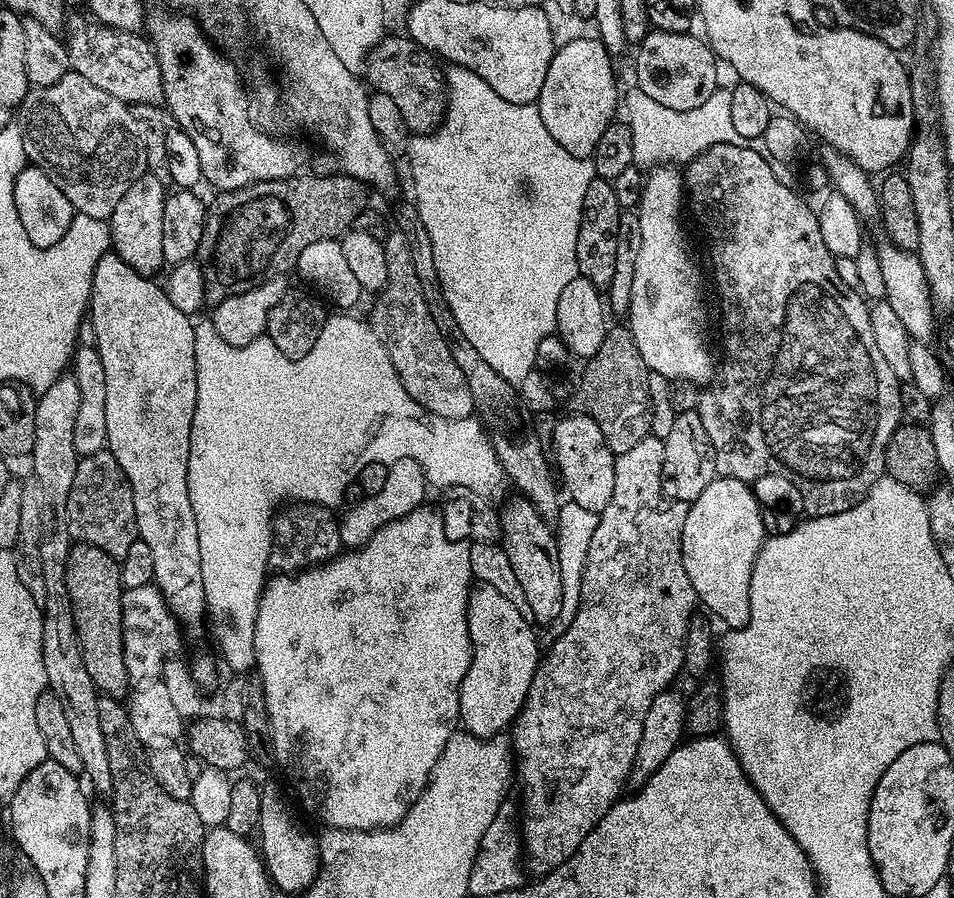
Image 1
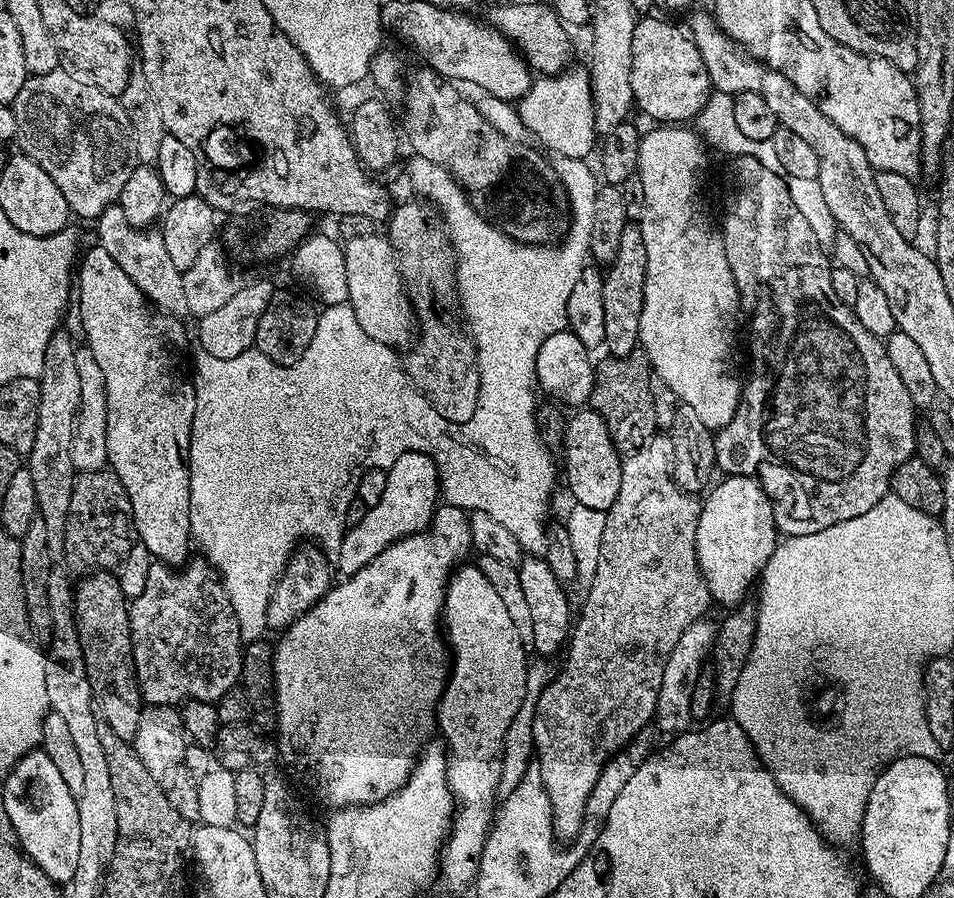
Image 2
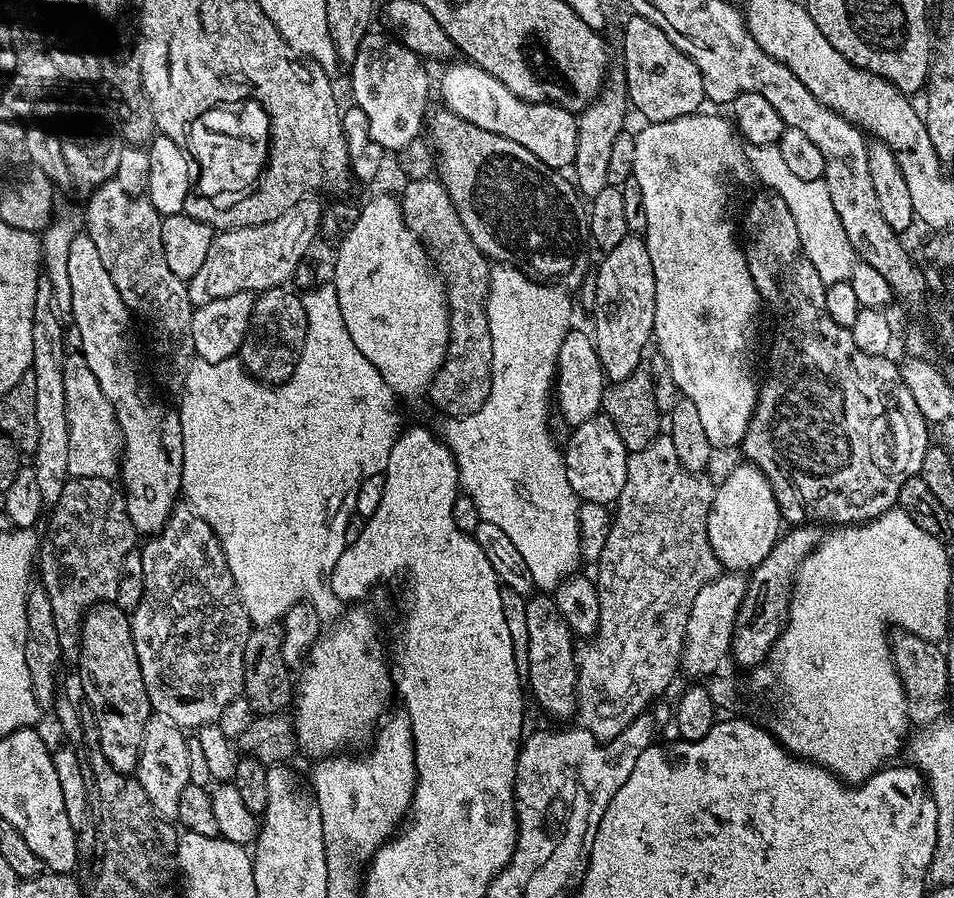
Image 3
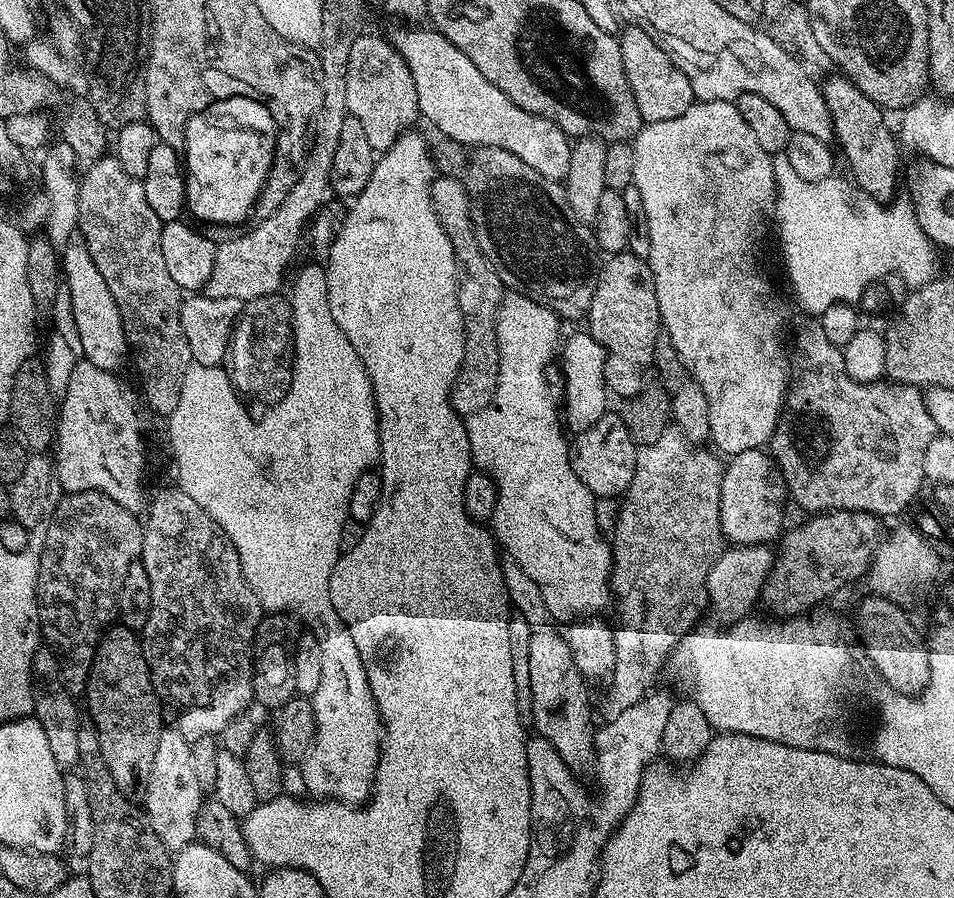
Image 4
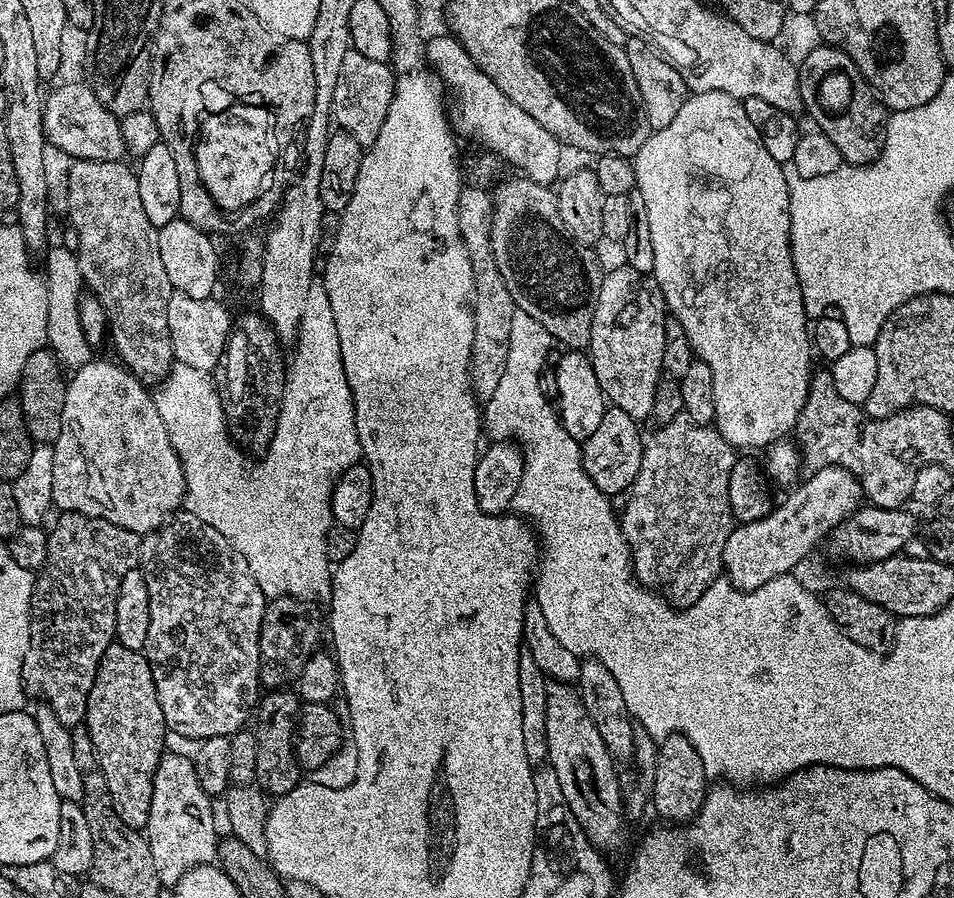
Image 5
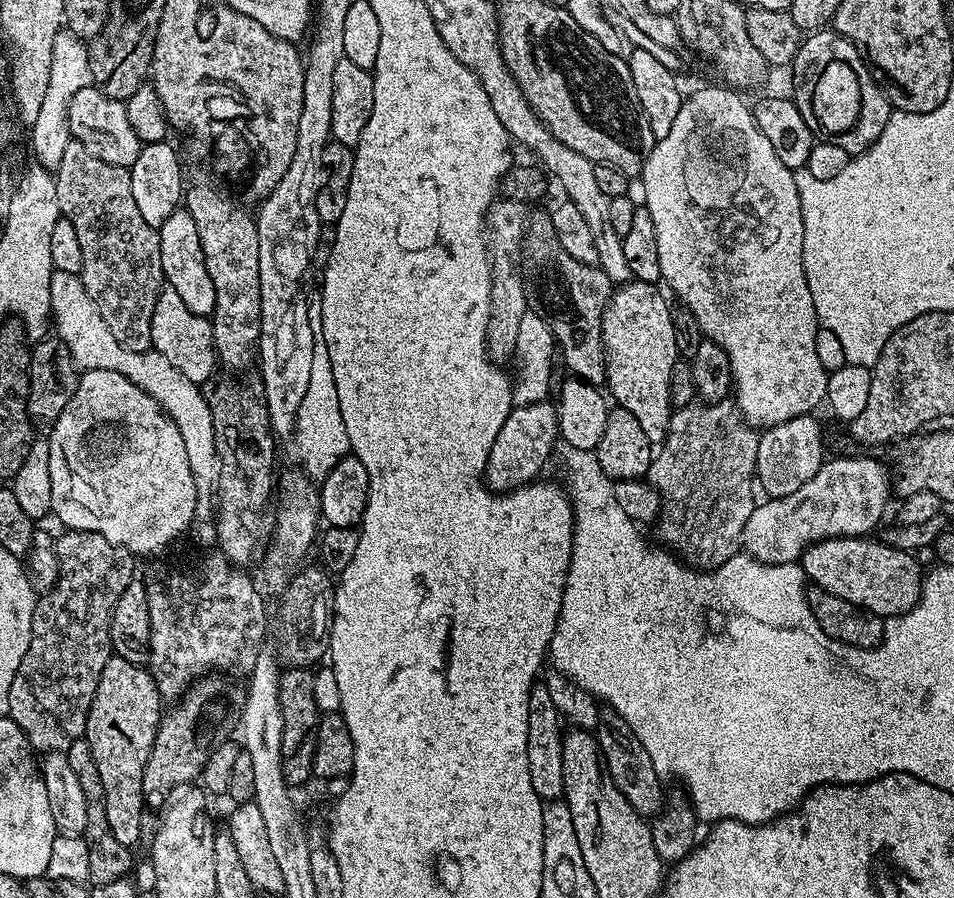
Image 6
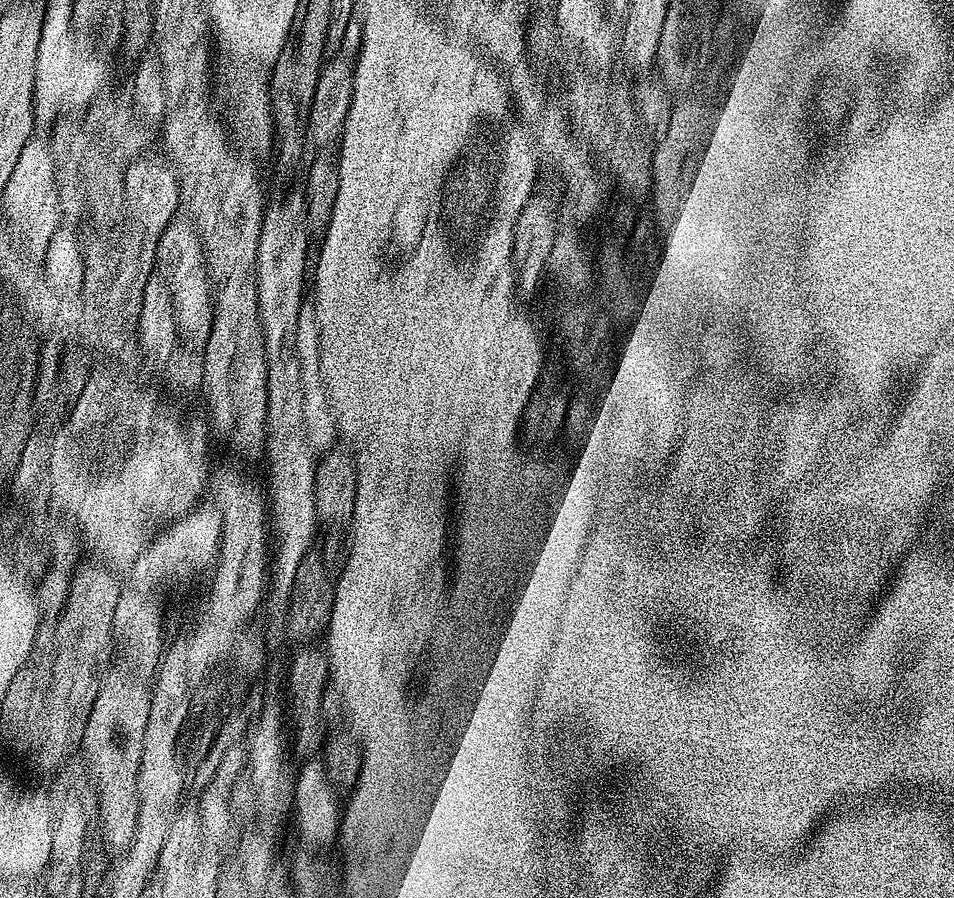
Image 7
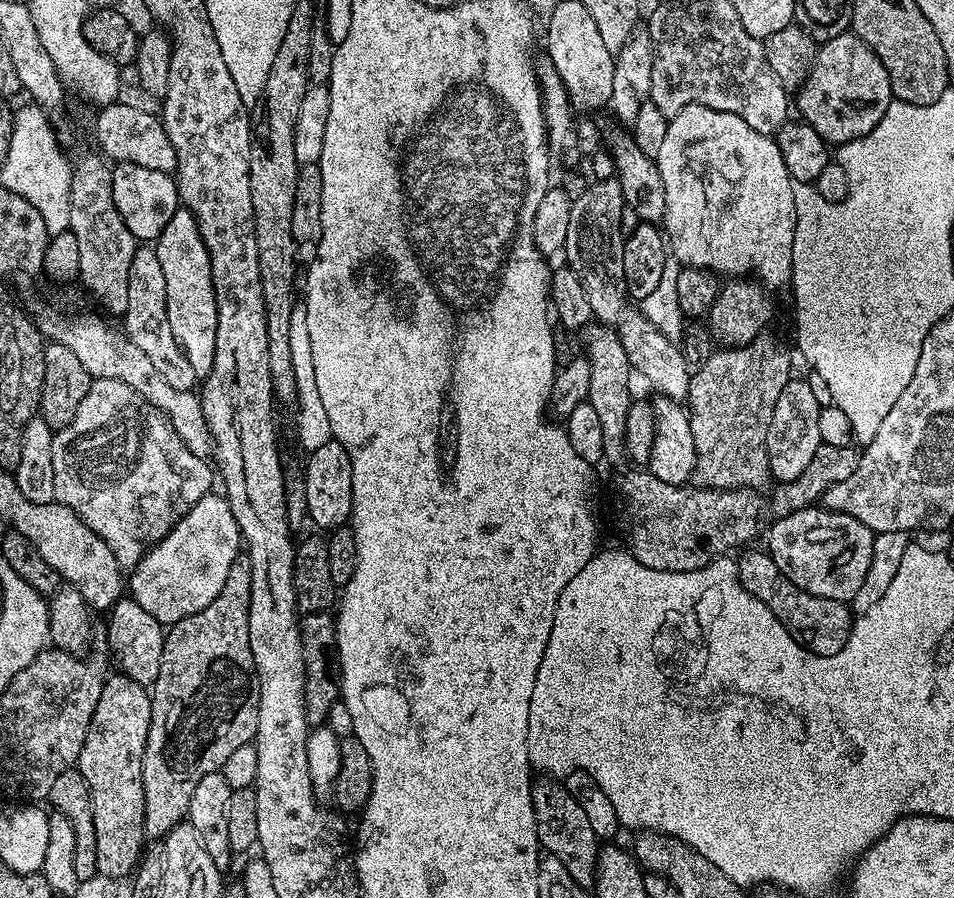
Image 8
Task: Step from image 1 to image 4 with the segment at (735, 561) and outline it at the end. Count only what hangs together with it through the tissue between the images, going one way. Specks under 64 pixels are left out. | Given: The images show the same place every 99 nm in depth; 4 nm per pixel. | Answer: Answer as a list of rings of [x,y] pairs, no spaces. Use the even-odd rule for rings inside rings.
[[[744,450],[725,465],[719,518],[725,539],[737,544],[762,544],[775,541],[783,531],[786,485],[772,458],[763,450]]]

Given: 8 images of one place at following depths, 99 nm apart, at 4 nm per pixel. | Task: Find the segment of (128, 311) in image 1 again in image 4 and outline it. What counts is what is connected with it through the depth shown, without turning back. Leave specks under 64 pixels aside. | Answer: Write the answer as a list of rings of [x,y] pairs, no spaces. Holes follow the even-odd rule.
[[[78,230],[70,234],[64,246],[59,249],[58,255],[63,283],[72,295],[72,326],[76,339],[80,341],[80,352],[83,359],[107,372],[119,373],[120,367],[123,366],[124,360],[126,364],[126,357],[129,355],[128,339],[124,337],[122,326],[122,314],[118,314],[118,302],[114,302],[114,294],[110,294],[110,289],[106,287],[106,281],[102,279],[98,266],[94,266],[94,258],[90,258],[90,250],[86,250],[84,235]]]

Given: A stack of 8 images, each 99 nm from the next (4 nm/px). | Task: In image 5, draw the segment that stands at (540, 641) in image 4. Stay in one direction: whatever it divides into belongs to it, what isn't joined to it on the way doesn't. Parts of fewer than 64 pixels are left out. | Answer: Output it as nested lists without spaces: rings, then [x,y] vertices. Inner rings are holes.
[[[552,682],[548,685],[546,746],[547,763],[558,778],[558,786],[562,786],[562,794],[586,838],[601,853],[618,851],[624,844],[626,792],[623,787],[620,789],[617,761],[609,754],[602,734],[598,734],[598,726],[594,726],[579,691],[571,684]]]

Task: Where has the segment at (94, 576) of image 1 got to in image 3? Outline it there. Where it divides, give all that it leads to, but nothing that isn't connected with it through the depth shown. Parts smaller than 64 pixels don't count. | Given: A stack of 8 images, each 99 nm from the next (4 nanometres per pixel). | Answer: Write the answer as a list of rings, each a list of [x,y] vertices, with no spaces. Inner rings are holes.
[[[114,602],[96,604],[84,616],[80,624],[80,688],[93,708],[96,719],[98,747],[119,772],[135,773],[140,764],[142,738],[146,734],[146,722],[153,716],[152,703],[146,694],[146,682],[142,682],[142,666],[138,666],[138,654],[134,650],[132,622],[129,613]]]

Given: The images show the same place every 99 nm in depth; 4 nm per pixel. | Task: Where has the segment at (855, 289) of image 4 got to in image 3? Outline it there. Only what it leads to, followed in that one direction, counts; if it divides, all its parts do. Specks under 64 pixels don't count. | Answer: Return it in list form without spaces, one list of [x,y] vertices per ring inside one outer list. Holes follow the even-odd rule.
[[[751,146],[747,149],[751,175],[765,184],[765,189],[771,190],[775,195],[786,202],[786,210],[790,210],[794,218],[794,226],[798,226],[798,238],[802,238],[802,250],[818,270],[825,285],[847,281],[852,268],[858,263],[856,251],[850,246],[850,238],[846,238],[846,230],[842,230],[842,221],[834,211],[834,202],[830,202],[830,190],[826,190],[824,180],[807,180],[798,178],[786,167],[782,159],[782,150],[779,146]]]

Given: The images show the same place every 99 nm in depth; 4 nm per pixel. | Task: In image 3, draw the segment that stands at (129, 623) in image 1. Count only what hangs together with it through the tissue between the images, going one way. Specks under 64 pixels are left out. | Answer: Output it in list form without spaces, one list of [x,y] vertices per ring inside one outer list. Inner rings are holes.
[[[187,502],[177,503],[164,529],[145,540],[144,548],[142,544],[139,549],[144,593],[142,602],[130,613],[142,682],[146,682],[146,694],[155,715],[170,718],[182,729],[198,730],[204,724],[217,723],[224,707],[243,695],[246,641],[252,625],[214,530]]]

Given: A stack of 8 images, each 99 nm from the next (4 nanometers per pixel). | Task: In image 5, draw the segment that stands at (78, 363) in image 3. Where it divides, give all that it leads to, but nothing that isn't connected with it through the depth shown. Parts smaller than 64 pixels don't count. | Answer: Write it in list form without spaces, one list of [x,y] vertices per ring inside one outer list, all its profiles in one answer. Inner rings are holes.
[[[93,358],[67,377],[66,402],[62,406],[62,430],[54,445],[53,505],[61,513],[81,512],[131,532],[156,531],[183,505],[182,462],[166,434],[166,422],[158,414],[153,393],[119,363]]]

